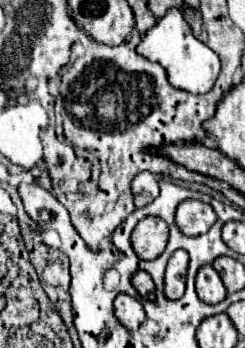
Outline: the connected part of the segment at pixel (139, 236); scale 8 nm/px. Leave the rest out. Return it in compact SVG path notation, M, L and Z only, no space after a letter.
M147 216L137 222L131 234L131 244L141 260L155 260L165 250L167 236L169 236L167 224L161 218Z

